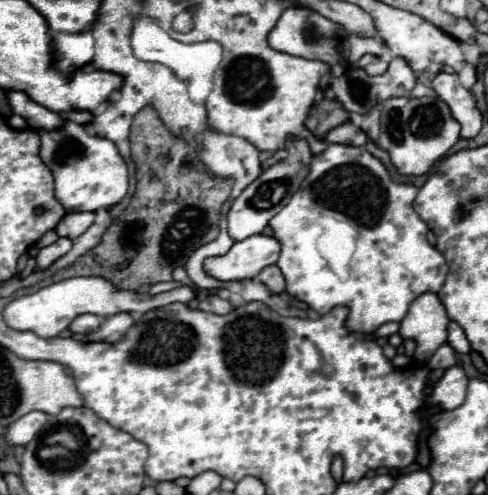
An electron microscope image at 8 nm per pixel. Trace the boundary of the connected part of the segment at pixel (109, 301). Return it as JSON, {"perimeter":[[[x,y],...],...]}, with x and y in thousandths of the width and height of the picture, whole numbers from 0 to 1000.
{"perimeter":[[[148,560],[148,564],[107,572],[98,580],[86,580],[66,596],[20,608],[12,616],[12,624],[4,628],[4,640],[8,640],[12,657],[33,669],[66,669],[78,681],[119,681],[131,665],[143,661],[143,648],[152,648],[152,640],[160,640],[168,632],[225,640],[234,632],[262,628],[262,632],[283,636],[283,632],[299,632],[307,624],[324,624],[324,616],[348,616],[357,608],[385,612],[398,600],[402,600],[398,588],[381,576],[357,584],[357,588],[344,588],[344,592],[303,596],[299,588],[258,592],[258,584],[234,584],[234,576],[225,576],[225,568],[209,568],[209,560]]]}

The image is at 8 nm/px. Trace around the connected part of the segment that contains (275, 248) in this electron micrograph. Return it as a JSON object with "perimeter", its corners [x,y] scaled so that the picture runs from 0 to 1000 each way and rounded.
{"perimeter":[[[520,475],[484,487],[463,515],[426,519],[418,543],[447,568],[504,568],[520,564],[541,539],[570,527],[574,491],[561,479]]]}

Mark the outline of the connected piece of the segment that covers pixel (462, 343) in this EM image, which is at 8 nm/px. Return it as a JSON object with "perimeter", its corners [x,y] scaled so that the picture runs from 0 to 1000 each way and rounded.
{"perimeter":[[[922,648],[922,657],[918,657],[918,689],[934,713],[963,713],[963,693],[959,693],[951,669],[943,665],[943,657],[930,648]]]}

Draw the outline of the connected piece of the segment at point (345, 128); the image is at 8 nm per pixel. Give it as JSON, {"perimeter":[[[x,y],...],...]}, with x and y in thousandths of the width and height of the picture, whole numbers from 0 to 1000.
{"perimeter":[[[705,248],[684,257],[680,265],[672,265],[668,273],[668,289],[697,289],[697,293],[725,293],[725,297],[742,297],[750,293],[754,277],[742,261],[734,261],[721,248]]]}

